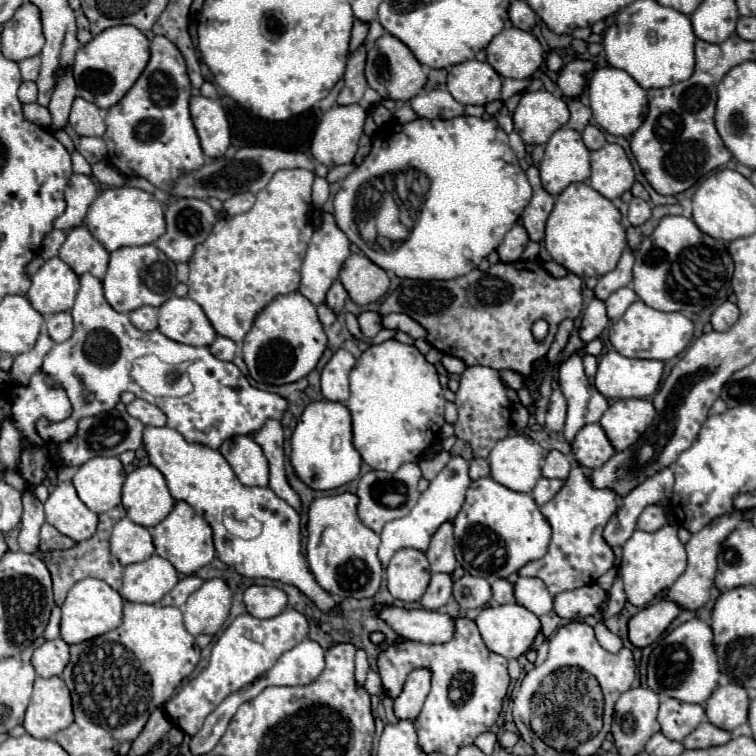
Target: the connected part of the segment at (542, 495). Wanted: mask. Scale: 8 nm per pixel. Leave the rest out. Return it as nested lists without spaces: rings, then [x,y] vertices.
[[[541,478],[539,482],[537,482],[537,486],[533,488],[533,492],[531,492],[531,496],[533,496],[533,500],[539,504],[539,506],[543,506],[545,502],[549,502],[561,488],[563,488],[563,480],[551,480],[551,478]]]

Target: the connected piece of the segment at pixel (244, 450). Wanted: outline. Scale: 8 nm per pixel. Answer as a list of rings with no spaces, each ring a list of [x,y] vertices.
[[[233,436],[221,444],[219,452],[245,486],[267,486],[267,460],[251,436]]]

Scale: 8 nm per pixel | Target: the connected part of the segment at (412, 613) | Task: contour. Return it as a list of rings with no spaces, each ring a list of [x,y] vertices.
[[[383,608],[379,614],[397,634],[425,644],[441,644],[453,636],[453,618],[433,610]]]

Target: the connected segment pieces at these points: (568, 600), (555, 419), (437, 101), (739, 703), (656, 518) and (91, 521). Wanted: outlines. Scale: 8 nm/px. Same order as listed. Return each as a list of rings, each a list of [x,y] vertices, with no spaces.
[[[597,584],[591,586],[581,586],[577,590],[567,590],[555,596],[553,600],[553,610],[557,616],[565,620],[577,620],[595,614],[603,602],[605,602],[607,592],[601,590]]]
[[[553,390],[547,410],[547,428],[553,432],[561,432],[565,426],[565,416],[567,416],[567,402],[561,390]]]
[[[435,88],[431,92],[417,94],[411,102],[413,110],[421,118],[455,118],[465,114],[465,106],[459,104],[445,88]]]
[[[727,684],[719,686],[705,704],[705,714],[709,722],[721,730],[733,732],[747,722],[749,698],[743,686]]]
[[[647,506],[647,508],[643,510],[643,514],[639,516],[637,526],[639,526],[643,532],[655,532],[655,530],[659,530],[665,522],[667,522],[665,512],[663,512],[659,506]]]
[[[61,482],[45,502],[45,520],[75,542],[87,540],[97,530],[97,514],[77,496],[71,482]]]

